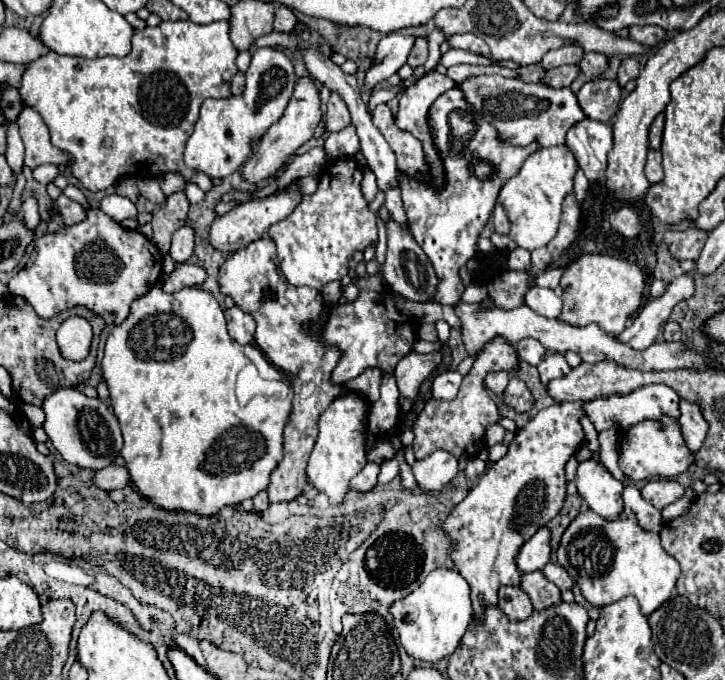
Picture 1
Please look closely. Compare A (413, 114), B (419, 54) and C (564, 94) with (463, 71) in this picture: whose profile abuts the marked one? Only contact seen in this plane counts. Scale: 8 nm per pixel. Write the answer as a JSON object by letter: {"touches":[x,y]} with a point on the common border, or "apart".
{"A":{"touches":[451,78]},"B":"apart","C":{"touches":[490,74]}}

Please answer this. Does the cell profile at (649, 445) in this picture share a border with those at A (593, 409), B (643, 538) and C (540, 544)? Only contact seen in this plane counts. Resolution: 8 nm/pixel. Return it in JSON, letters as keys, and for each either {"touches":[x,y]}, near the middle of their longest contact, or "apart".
{"A":{"touches":[651,419]},"B":"apart","C":"apart"}

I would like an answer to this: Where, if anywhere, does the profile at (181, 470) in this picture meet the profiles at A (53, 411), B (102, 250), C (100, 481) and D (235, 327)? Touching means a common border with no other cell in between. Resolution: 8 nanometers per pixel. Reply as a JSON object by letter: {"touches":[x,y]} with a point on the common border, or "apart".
{"A":{"touches":[120,430]},"B":{"touches":[135,300]},"C":{"touches":[128,473]},"D":{"touches":[229,332]}}

